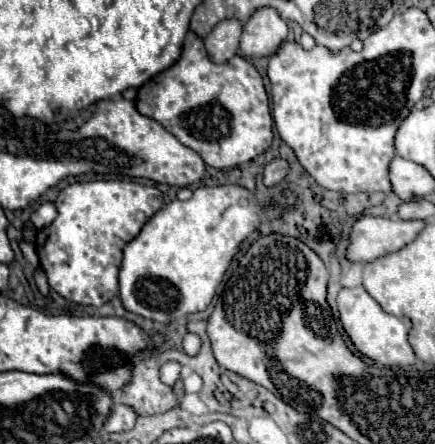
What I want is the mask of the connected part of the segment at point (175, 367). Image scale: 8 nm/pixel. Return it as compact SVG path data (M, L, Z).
M166 362L160 370L160 378L164 384L172 386L180 378L180 372L182 372L182 366L178 362Z

